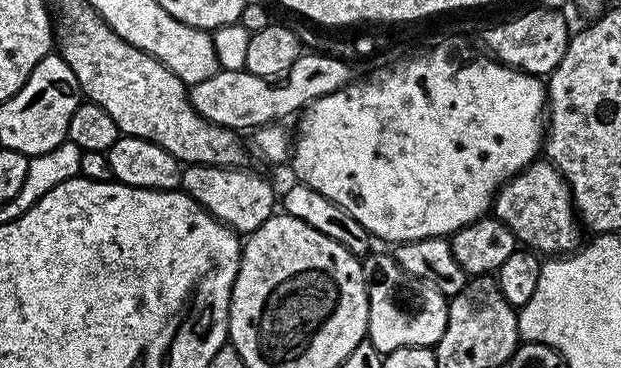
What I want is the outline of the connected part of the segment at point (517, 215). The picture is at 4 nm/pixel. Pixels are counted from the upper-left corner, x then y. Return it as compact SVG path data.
M536 159L496 192L493 215L513 230L520 245L536 254L570 254L580 247L581 224L571 202L571 189L559 169L546 159Z

